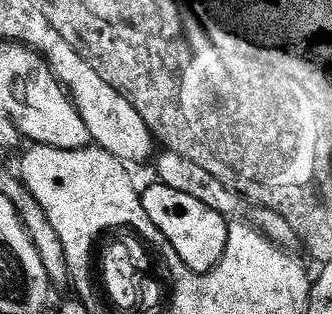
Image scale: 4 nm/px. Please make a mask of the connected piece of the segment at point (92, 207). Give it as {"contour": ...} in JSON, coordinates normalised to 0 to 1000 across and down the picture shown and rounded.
{"contour":[[[99,455],[84,471],[87,478],[63,500],[63,538],[57,535],[63,586],[99,624],[105,646],[117,646],[154,723],[166,723],[166,748],[178,748],[178,774],[190,774],[199,838],[211,850],[244,844],[247,885],[262,889],[280,869],[280,822],[307,732],[383,723],[410,710],[413,729],[464,736],[461,713],[437,694],[416,592],[401,592],[401,576],[377,541],[386,538],[380,516],[289,468],[169,475],[151,462]]]}

